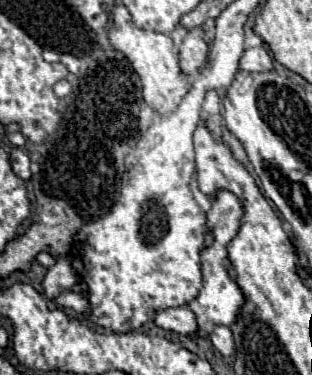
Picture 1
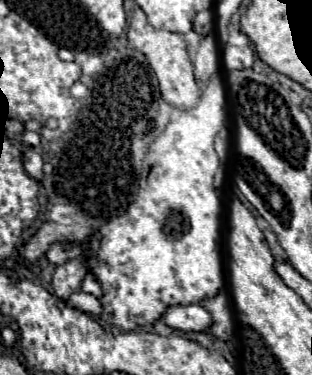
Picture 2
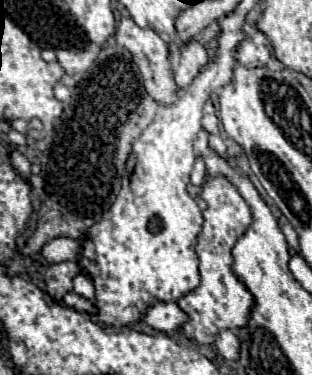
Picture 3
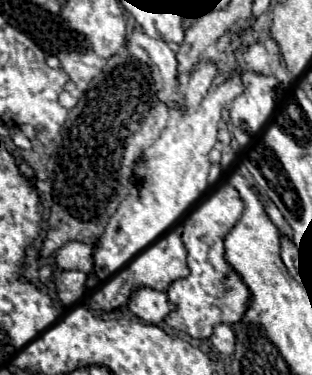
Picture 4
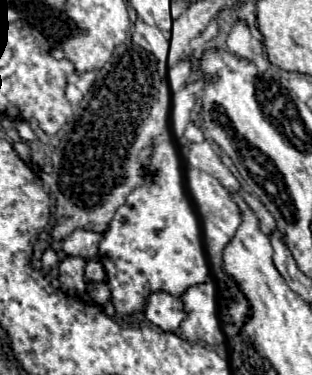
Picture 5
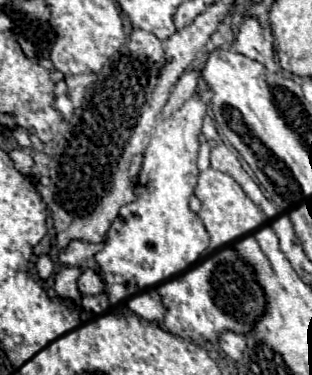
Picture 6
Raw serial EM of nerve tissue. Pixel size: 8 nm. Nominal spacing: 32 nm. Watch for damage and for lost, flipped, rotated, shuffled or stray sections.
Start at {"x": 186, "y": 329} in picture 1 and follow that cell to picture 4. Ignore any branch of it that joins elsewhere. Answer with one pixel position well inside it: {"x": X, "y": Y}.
{"x": 153, "y": 305}

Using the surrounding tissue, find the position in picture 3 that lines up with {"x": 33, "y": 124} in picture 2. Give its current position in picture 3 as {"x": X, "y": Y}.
{"x": 18, "y": 124}

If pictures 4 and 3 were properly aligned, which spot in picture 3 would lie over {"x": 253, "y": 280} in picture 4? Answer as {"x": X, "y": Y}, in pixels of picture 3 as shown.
{"x": 261, "y": 288}

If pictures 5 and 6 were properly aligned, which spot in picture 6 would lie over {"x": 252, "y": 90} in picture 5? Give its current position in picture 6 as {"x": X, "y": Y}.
{"x": 266, "y": 96}

